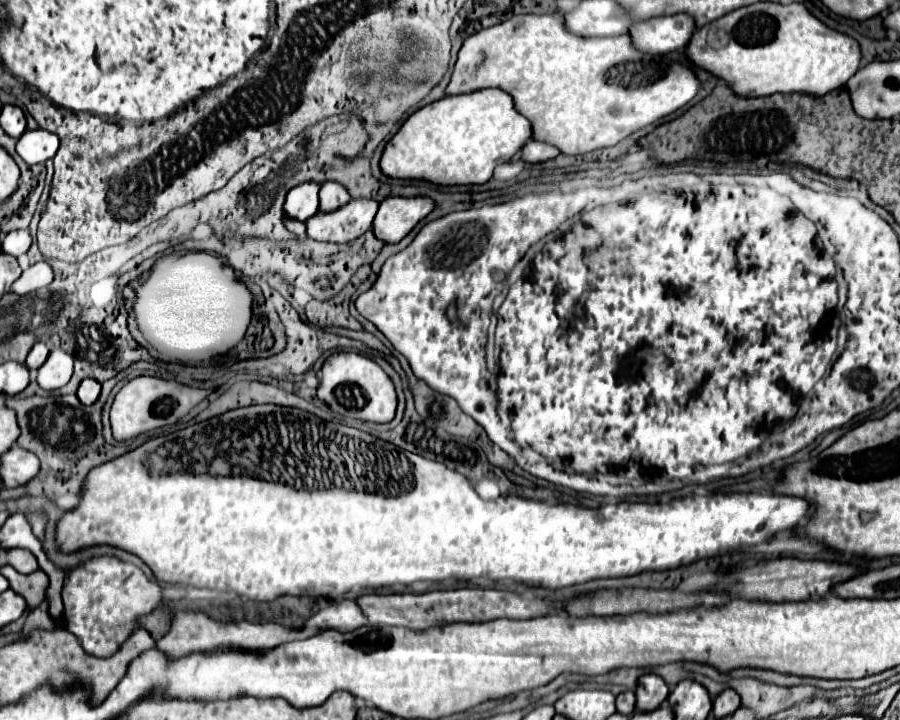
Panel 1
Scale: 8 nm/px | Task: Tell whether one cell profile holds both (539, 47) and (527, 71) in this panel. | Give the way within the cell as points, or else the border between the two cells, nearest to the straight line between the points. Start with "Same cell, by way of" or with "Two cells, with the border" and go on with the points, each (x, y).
Same cell, by way of (536, 65)

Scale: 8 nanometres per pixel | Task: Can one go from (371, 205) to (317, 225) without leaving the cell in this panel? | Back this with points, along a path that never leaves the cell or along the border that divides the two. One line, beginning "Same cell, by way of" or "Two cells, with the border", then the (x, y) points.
Same cell, by way of (344, 213)

